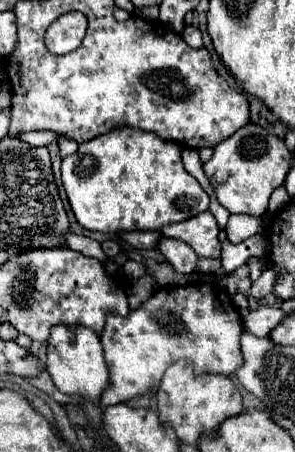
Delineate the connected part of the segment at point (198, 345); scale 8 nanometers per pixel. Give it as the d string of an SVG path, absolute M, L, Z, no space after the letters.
M187 284L175 288L159 288L151 298L147 298L139 308L129 310L127 316L109 314L107 324L101 332L101 344L105 350L105 362L109 368L111 386L105 388L101 396L101 406L127 402L139 394L155 388L163 376L163 372L179 358L187 358L197 374L233 374L241 366L241 344L239 336L243 332L241 314L235 308L229 292L219 284Z

